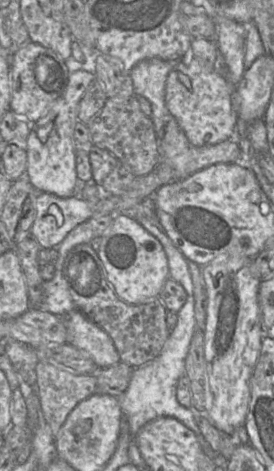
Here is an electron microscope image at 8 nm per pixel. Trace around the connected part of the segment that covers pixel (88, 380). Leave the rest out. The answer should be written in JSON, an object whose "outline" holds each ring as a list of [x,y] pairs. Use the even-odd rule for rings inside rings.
{"outline":[[[48,362],[38,363],[36,376],[34,389],[55,437],[77,404],[96,394],[96,378],[92,374],[74,375]]]}

